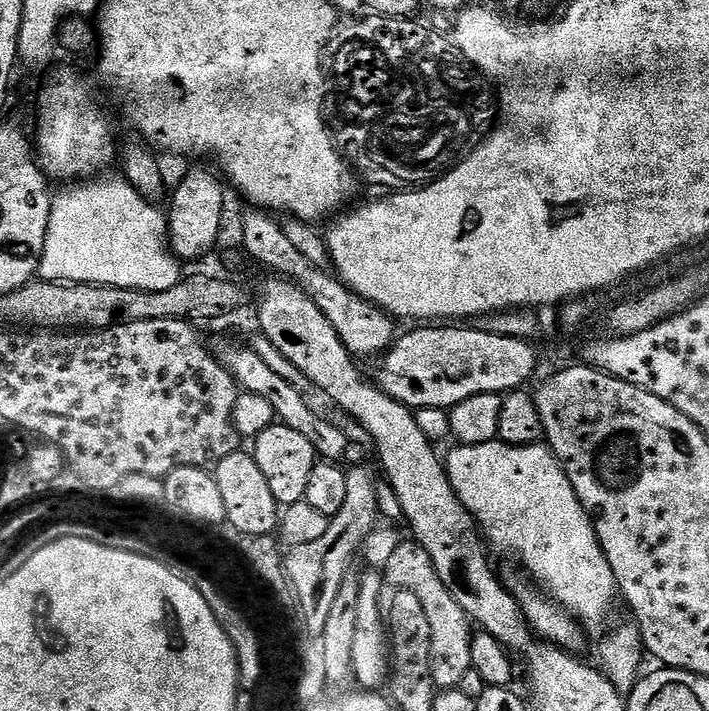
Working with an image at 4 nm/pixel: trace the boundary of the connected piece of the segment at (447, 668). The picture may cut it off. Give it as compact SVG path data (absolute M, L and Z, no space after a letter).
M400 542L382 575L389 585L393 584L393 589L414 592L426 608L431 634L431 676L436 686L442 690L459 687L462 678L472 667L472 626L445 583L438 578L430 554L426 554L418 543Z

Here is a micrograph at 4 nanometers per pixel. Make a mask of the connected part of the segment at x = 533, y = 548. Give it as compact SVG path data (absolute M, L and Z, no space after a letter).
M503 442L460 444L446 456L446 467L454 494L458 494L462 506L476 521L483 539L500 552L513 552L524 563L527 575L561 608L585 625L611 610L612 603L618 600L618 589L610 562L600 549L596 526L578 502L570 478L566 478L562 466L543 443L531 444L528 448L516 448Z

